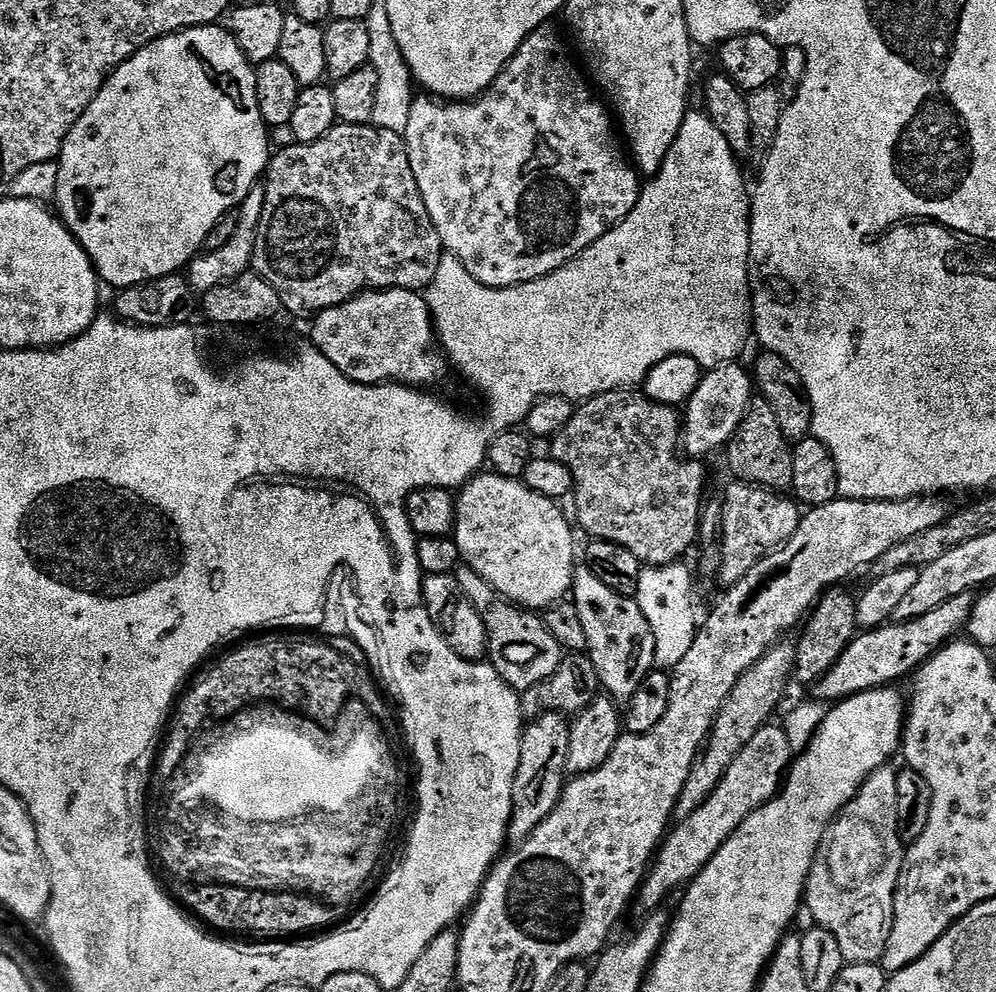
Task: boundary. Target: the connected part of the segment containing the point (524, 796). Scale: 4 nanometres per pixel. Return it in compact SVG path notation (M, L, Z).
M549 712L545 716L540 716L523 729L518 753L518 774L514 778L512 817L508 820L506 840L509 845L523 844L558 806L568 776L569 746L569 721L557 712Z

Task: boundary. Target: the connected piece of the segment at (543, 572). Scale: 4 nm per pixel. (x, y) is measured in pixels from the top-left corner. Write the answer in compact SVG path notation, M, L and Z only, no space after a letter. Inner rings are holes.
M481 474L459 489L454 539L460 559L488 581L488 585L505 600L525 610L551 609L565 599L563 596L567 594L568 587L570 592L577 575L576 540L572 537L572 528L567 518L560 513L561 505L527 488L523 479L489 475Z

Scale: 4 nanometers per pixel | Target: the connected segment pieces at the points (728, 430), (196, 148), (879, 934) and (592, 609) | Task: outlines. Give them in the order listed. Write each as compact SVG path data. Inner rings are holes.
M739 363L723 364L721 368L705 371L700 385L688 399L686 411L682 416L682 448L689 457L704 458L711 452L723 449L732 441L741 424L748 419L754 396L754 380Z
M205 26L202 28L186 28L182 32L173 32L170 36L163 36L160 40L154 41L152 44L146 45L142 50L138 50L126 62L122 62L113 70L112 75L108 77L108 81L102 86L102 90L94 98L94 102L90 102L90 106L86 106L86 110L82 114L82 118L78 118L78 122L70 130L70 134L64 139L64 145L58 157L58 182L56 183L56 194L54 204L60 207L58 211L59 219L63 220L64 225L68 227L72 237L77 240L84 248L84 252L92 260L92 267L96 269L97 277L101 281L104 280L108 284L113 284L116 290L126 288L135 288L138 284L146 284L150 280L160 280L164 276L177 275L181 270L187 269L188 265L201 255L204 243L207 240L207 235L213 230L216 223L224 216L227 216L233 210L239 209L244 203L244 199L250 194L252 188L257 187L258 181L265 175L270 159L270 151L268 152L268 135L270 129L265 124L262 114L258 110L258 98L256 97L256 73L253 65L242 54L242 50L238 46L238 42L232 36L231 31L220 28L211 28Z
M885 766L880 768L867 783L860 788L860 793L848 805L846 811L831 825L830 831L826 836L826 852L828 848L828 857L817 863L813 867L811 875L808 876L808 886L806 889L806 908L812 911L812 916L817 925L826 930L830 930L830 934L834 934L834 938L838 938L838 946L842 948L842 954L848 964L880 964L886 954L886 942L890 942L890 930L894 926L894 894L898 886L898 878L902 874L902 866L904 865L904 853L906 846L900 840L898 834L898 786L896 785L896 772L891 767Z
M591 574L582 576L578 580L581 588L575 589L574 605L588 639L587 651L596 667L601 689L613 701L631 701L656 663L654 634L633 597L614 594L614 590L602 586Z

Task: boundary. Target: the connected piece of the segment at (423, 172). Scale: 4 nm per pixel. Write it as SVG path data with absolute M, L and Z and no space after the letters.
M552 26L534 30L534 34L530 34L526 42L522 42L514 58L510 58L504 71L500 72L492 85L479 96L467 102L445 104L436 98L424 99L428 100L413 99L410 106L410 122L406 122L406 130L402 134L402 143L410 158L410 170L414 172L414 182L418 184L422 202L432 220L434 230L440 235L441 245L462 262L462 266L477 282L485 284L487 288L517 288L520 284L541 280L551 272L565 268L594 242L598 242L598 238L602 238L609 230L622 223L634 210L640 197L641 177L627 159L624 161L620 157L620 148L612 137L614 124L611 117L608 118L603 106L592 97L591 90L580 81L580 76L576 73L576 68L572 65L559 34Z

